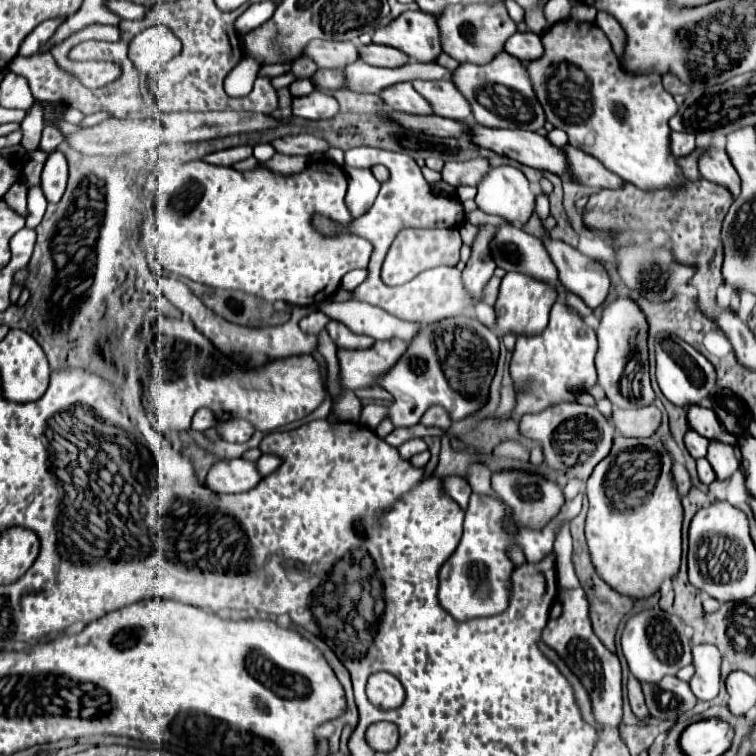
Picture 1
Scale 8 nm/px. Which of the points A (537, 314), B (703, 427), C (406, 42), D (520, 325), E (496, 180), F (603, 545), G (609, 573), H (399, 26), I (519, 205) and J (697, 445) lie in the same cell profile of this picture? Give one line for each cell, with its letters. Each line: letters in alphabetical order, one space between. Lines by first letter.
A D
B
C H
E I
F G
J

